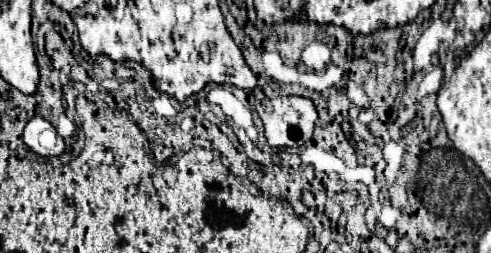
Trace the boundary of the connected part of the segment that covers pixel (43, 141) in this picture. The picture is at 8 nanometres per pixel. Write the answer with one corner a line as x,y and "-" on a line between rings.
39,116
31,118
31,122
25,126
23,138
27,140
27,146
39,156
57,156
65,150
63,138
57,134
55,126

